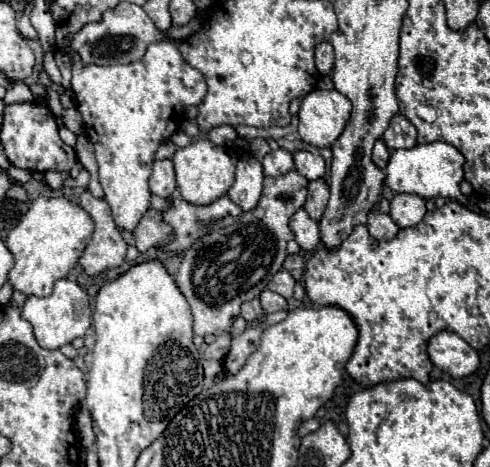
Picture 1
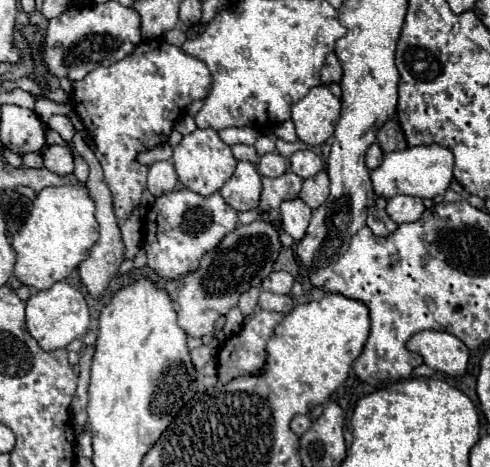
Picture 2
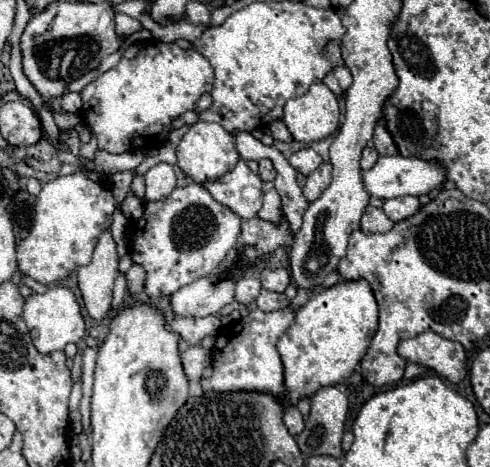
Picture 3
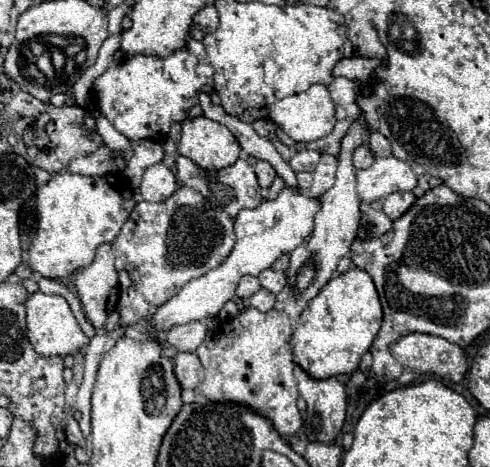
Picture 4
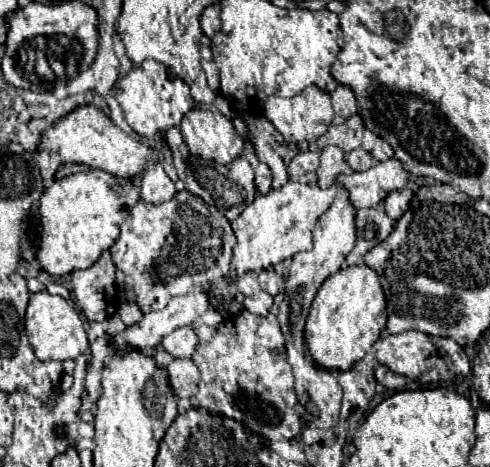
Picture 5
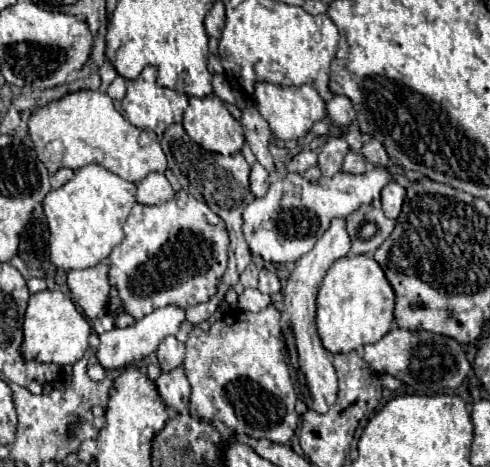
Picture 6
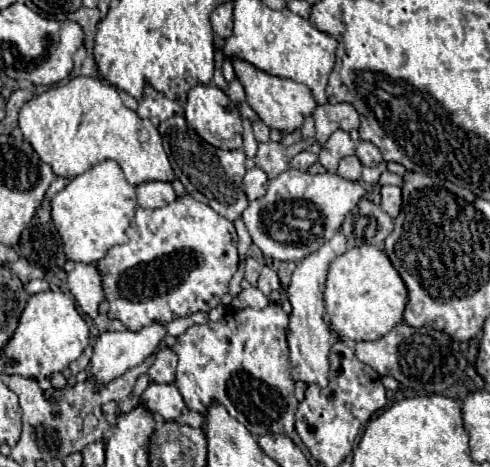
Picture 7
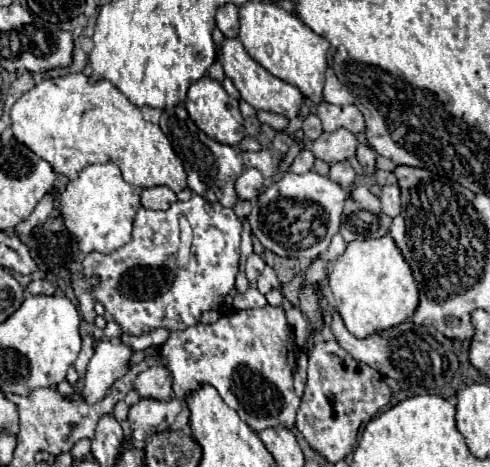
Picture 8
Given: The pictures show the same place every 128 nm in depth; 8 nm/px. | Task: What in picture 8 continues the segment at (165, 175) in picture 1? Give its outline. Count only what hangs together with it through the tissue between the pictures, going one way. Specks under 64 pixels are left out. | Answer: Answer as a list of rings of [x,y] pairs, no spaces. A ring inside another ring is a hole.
[[[152,186],[142,190],[142,206],[148,210],[168,210],[176,202],[176,194],[168,186]]]

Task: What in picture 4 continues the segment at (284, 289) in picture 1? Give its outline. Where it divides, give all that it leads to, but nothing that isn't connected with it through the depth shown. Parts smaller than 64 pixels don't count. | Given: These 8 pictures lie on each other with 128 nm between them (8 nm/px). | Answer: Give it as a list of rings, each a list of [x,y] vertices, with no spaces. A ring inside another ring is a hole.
[[[264,270],[260,276],[258,276],[258,280],[260,280],[260,284],[262,284],[262,288],[266,288],[266,290],[270,290],[272,294],[278,294],[282,288],[284,288],[284,284],[286,284],[286,276],[282,274],[282,272],[276,272],[276,270]]]

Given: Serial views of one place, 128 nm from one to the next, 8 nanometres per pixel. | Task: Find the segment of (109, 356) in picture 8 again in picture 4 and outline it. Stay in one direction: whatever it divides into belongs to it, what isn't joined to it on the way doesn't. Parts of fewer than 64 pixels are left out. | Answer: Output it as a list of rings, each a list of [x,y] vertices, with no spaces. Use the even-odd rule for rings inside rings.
[[[284,188],[276,200],[268,200],[252,210],[240,210],[236,214],[236,244],[224,264],[208,270],[204,276],[190,280],[178,294],[158,306],[154,314],[154,322],[158,328],[170,328],[176,324],[188,324],[194,320],[216,318],[216,314],[224,308],[226,302],[234,298],[240,276],[258,276],[262,270],[270,268],[272,262],[284,254],[300,246],[308,234],[312,232],[312,218],[318,210],[318,200],[310,200],[302,196],[298,190]]]

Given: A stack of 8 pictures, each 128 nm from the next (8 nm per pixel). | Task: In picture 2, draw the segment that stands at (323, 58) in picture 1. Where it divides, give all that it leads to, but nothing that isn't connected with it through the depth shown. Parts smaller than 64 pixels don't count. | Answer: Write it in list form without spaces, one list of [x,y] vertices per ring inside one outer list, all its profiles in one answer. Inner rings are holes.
[[[330,52],[330,54],[326,56],[324,66],[322,66],[320,80],[322,80],[322,84],[332,84],[332,82],[340,82],[340,78],[342,78],[342,66],[340,66],[336,54]]]

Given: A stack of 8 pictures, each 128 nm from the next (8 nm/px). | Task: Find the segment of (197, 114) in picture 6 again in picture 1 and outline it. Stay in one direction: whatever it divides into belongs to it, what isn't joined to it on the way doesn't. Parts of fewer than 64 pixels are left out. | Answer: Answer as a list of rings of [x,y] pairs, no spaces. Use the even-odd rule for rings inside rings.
[[[198,138],[190,146],[178,148],[172,162],[174,162],[174,170],[176,170],[178,190],[180,190],[182,198],[186,202],[194,204],[194,206],[212,204],[220,196],[224,196],[228,192],[228,188],[232,186],[232,180],[234,180],[234,160],[232,160],[232,156],[224,148],[214,146],[206,138]]]

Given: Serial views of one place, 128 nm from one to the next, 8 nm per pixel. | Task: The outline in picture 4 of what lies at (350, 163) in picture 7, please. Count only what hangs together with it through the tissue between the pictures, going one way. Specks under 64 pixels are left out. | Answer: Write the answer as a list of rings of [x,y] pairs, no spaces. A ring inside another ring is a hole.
[[[364,144],[364,146],[360,146],[360,148],[356,150],[356,154],[354,154],[354,166],[356,166],[356,168],[368,168],[368,166],[372,164],[374,156],[376,156],[376,154],[370,150],[370,146]]]

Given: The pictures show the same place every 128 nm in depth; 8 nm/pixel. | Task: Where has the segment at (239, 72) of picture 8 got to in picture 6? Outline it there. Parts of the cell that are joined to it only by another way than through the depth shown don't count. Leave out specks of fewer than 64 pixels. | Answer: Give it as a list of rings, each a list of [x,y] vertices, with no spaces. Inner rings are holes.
[[[260,82],[256,84],[256,92],[254,92],[254,100],[256,100],[256,108],[258,112],[264,116],[264,120],[270,124],[270,130],[276,138],[280,140],[298,140],[304,138],[312,126],[320,120],[324,120],[324,108],[326,102],[320,98],[320,94],[312,88],[312,86],[290,86],[290,88],[280,88],[276,84],[268,84],[268,82]]]

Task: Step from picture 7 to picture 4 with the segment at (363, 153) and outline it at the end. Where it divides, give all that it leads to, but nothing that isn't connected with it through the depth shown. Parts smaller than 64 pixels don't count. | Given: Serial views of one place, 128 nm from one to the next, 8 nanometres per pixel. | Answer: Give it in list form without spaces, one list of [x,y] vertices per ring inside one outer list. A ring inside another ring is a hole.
[[[372,130],[370,132],[370,148],[376,152],[376,156],[392,156],[392,148],[390,148],[390,142],[388,138],[382,134],[382,132],[376,132]]]

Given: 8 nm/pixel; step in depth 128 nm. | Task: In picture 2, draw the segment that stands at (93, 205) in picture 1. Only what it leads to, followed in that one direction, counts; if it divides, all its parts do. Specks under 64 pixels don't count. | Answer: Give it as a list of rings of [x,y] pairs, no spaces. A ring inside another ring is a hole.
[[[76,112],[68,114],[68,118],[72,120],[72,126],[74,126],[74,148],[76,148],[76,152],[78,152],[78,154],[88,162],[88,166],[90,166],[90,176],[88,176],[88,180],[86,180],[86,188],[88,188],[88,192],[90,192],[94,204],[96,204],[96,220],[98,220],[98,224],[100,224],[100,238],[98,238],[98,242],[92,246],[88,258],[86,258],[84,262],[80,262],[78,272],[80,272],[80,280],[84,282],[84,286],[88,288],[88,292],[90,292],[94,298],[98,298],[98,296],[104,292],[104,288],[108,286],[110,278],[118,272],[118,268],[120,268],[120,264],[122,264],[122,260],[124,260],[124,242],[122,242],[122,238],[120,238],[118,220],[116,220],[114,210],[112,210],[112,194],[110,194],[108,186],[106,186],[104,180],[102,180],[102,168],[100,168],[98,160],[94,158],[92,150],[84,144],[84,138],[82,138],[84,126],[80,124],[80,118],[76,116]]]

